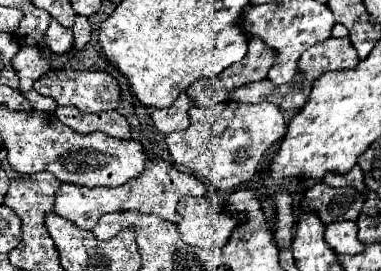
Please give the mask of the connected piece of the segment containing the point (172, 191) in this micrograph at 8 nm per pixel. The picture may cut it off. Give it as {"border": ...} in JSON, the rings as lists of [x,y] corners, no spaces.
{"border":[[[148,160],[142,176],[138,176],[122,186],[116,186],[116,188],[86,188],[86,186],[62,182],[56,192],[54,212],[86,230],[92,230],[96,226],[96,222],[100,220],[100,216],[104,216],[104,214],[126,212],[126,210],[138,210],[142,214],[156,214],[156,216],[176,224],[182,220],[182,216],[176,212],[178,200],[182,196],[204,196],[204,194],[206,194],[206,188],[196,176],[180,172],[164,160]]]}

